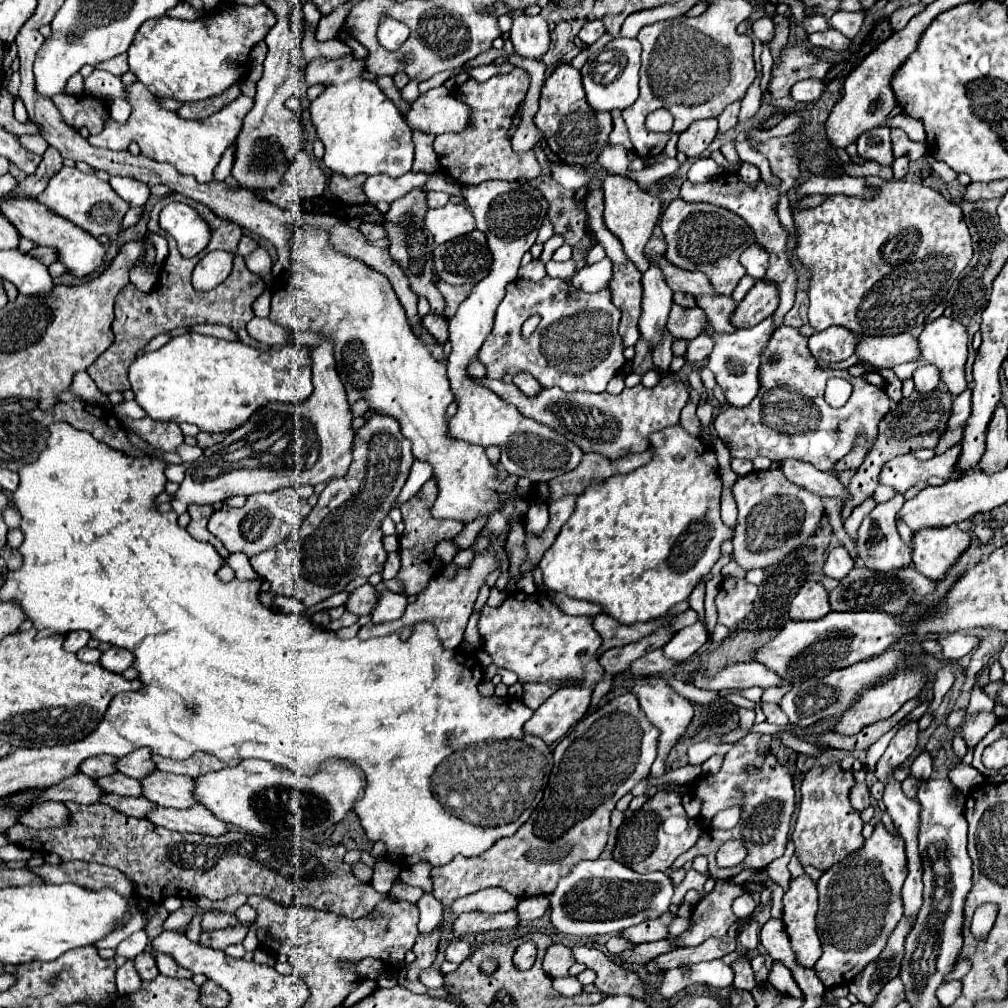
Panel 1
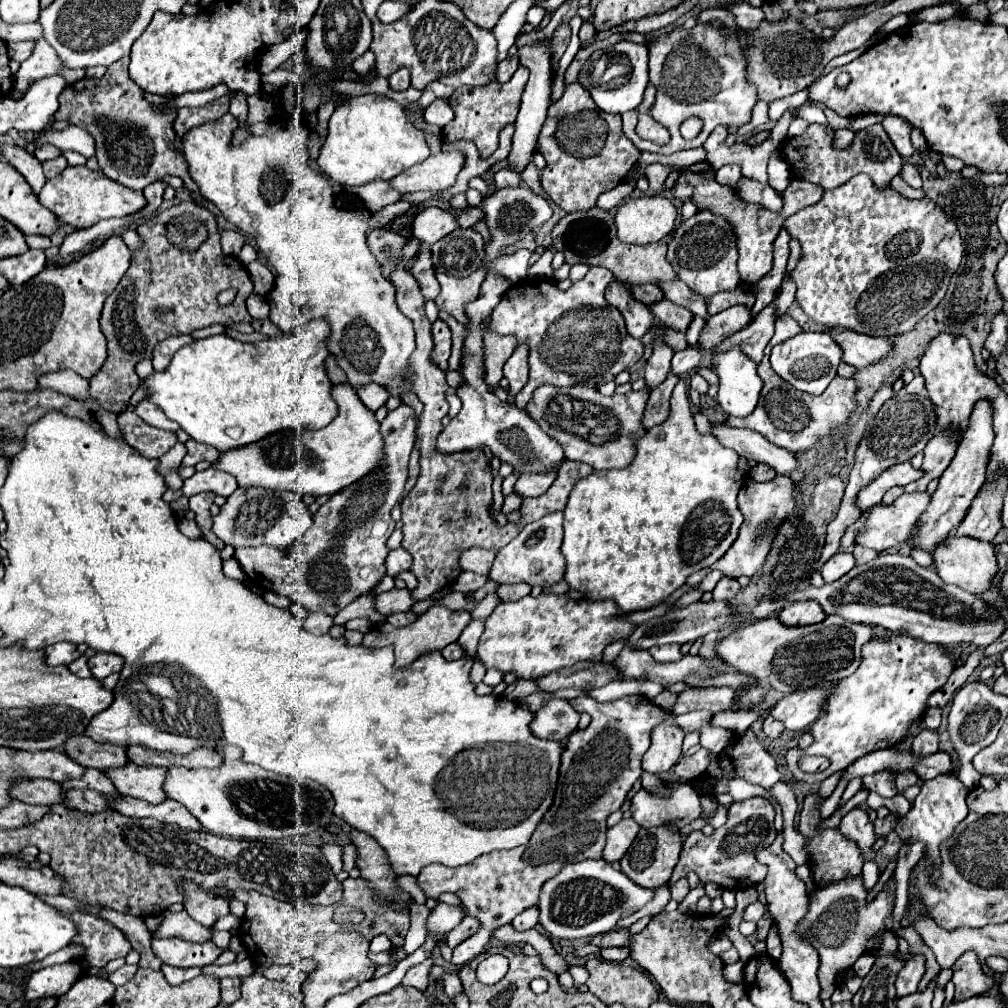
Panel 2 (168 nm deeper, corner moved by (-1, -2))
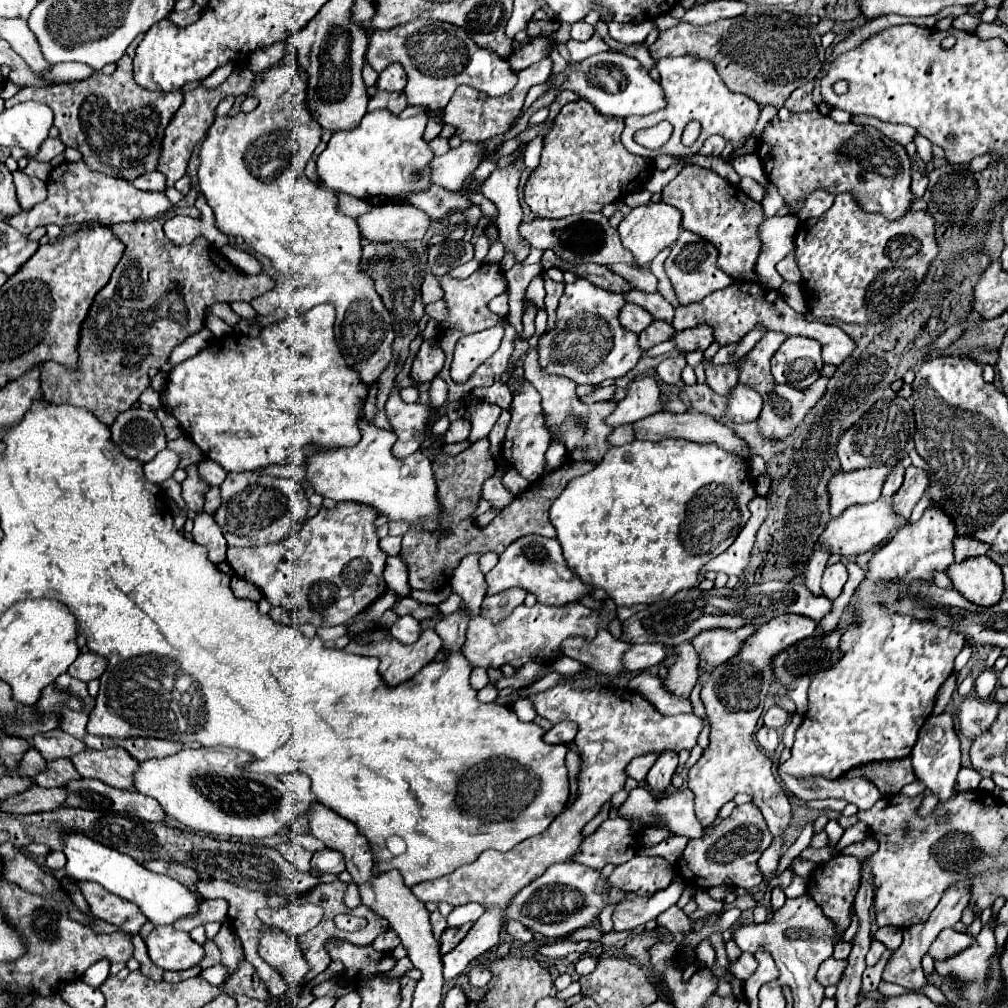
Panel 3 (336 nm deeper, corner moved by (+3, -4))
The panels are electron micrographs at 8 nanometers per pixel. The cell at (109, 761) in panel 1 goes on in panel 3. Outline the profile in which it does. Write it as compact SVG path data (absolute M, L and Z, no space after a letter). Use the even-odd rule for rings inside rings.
M34 746L28 748L28 754L24 754L24 758L20 758L20 774L28 778L36 778L36 774L40 774L44 766L46 766L46 760Z

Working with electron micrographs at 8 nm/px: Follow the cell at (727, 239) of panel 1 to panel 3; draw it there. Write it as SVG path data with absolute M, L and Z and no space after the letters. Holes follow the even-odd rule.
M690 230L680 232L676 244L672 246L670 256L664 262L664 270L670 278L674 292L676 292L682 306L692 304L692 302L700 302L702 298L712 294L712 290L722 290L724 286L730 286L734 282L728 274L724 274L718 268L716 258L718 258L718 250L708 240L700 238L698 234L692 234Z

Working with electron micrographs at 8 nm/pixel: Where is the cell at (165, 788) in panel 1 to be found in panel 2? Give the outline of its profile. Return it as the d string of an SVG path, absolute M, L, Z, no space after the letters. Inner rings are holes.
M128 762L120 768L104 770L104 774L116 786L118 794L148 800L150 804L158 804L160 800L166 800L164 790L160 788L160 784L164 782L164 772L166 772L164 768L136 766L134 762Z

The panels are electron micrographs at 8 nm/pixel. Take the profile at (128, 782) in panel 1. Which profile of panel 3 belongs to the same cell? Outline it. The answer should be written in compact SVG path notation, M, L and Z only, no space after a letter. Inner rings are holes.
M54 760L48 762L48 770L36 776L36 784L44 788L54 788L54 786L66 786L72 780L80 780L82 776L76 774L76 768L72 766L70 760Z

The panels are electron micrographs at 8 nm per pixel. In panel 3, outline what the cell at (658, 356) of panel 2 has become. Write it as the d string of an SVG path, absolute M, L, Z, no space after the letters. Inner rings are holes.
M644 374L640 378L640 382L632 382L628 386L626 398L618 402L616 410L608 416L606 422L616 428L620 424L636 422L636 420L642 420L650 414L669 410L673 413L684 413L687 411L687 407L678 399L662 405L656 378L652 378L650 374Z

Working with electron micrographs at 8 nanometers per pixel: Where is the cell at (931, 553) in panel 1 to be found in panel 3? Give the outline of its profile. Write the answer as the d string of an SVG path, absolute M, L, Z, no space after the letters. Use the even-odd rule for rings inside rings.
M988 556L968 558L968 562L954 562L948 566L946 576L966 600L976 602L978 606L992 606L1002 598L1002 570Z

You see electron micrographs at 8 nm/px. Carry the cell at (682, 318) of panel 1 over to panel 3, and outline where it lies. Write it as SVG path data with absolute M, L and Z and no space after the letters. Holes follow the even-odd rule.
M632 290L628 294L624 294L626 302L632 302L632 304L638 304L642 306L644 310L648 310L654 320L664 320L664 322L672 322L674 318L674 308L672 304L660 294L660 292L654 292L654 294L648 294L648 292L642 292L642 290Z

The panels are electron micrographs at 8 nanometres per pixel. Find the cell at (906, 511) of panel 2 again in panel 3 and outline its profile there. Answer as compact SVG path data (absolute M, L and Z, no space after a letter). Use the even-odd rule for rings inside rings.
M876 500L870 504L860 504L860 506L852 506L848 510L842 512L842 516L832 518L826 524L826 530L820 534L818 542L824 542L830 546L832 552L854 558L858 554L864 554L868 550L874 550L876 546L880 546L884 540L892 538L892 532L896 532L898 528L902 528L908 520L900 518L900 514L896 514L894 506L890 500Z

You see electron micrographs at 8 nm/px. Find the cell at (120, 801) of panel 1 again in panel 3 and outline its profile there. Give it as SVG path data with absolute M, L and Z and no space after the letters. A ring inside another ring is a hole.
M32 786L30 790L2 800L2 810L12 814L34 814L34 812L52 812L64 806L64 788L40 788Z

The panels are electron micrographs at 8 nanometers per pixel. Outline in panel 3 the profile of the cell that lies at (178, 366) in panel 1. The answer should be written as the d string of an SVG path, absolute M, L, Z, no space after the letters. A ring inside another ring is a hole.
M320 304L312 310L308 310L306 314L300 316L290 316L278 324L272 324L268 328L264 328L260 332L260 336L250 338L250 336L234 336L234 338L224 338L218 340L210 346L206 346L204 350L200 350L196 356L176 364L170 372L168 372L168 382L164 392L160 394L164 408L168 410L168 414L172 414L182 430L200 446L200 450L214 462L218 462L226 472L244 472L244 470L256 470L260 466L268 466L268 464L294 464L294 466L302 466L304 464L304 456L306 456L306 446L314 444L316 448L338 448L338 446L354 446L360 440L360 430L356 426L364 398L366 398L366 390L368 386L364 386L360 382L360 378L356 376L354 370L350 370L350 366L346 366L344 358L340 356L340 350L336 346L334 340L334 306L332 304Z

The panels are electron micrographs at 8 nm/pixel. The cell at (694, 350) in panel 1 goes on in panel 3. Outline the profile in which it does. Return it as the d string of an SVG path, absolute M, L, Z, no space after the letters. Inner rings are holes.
M682 354L678 356L672 356L672 358L666 358L664 362L658 364L656 372L658 376L666 382L666 384L676 384L676 386L682 386L682 378L680 378L680 372L684 370L686 366L686 360Z

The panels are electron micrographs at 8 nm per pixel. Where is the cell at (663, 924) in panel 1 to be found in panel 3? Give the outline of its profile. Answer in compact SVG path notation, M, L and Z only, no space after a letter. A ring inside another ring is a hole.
M560 940L560 942L544 944L544 946L540 946L538 950L540 950L540 954L550 956L550 958L564 958L564 956L568 956L570 952L580 952L580 954L584 954L588 946L590 946L588 940L586 940L586 942L562 942L562 940Z

